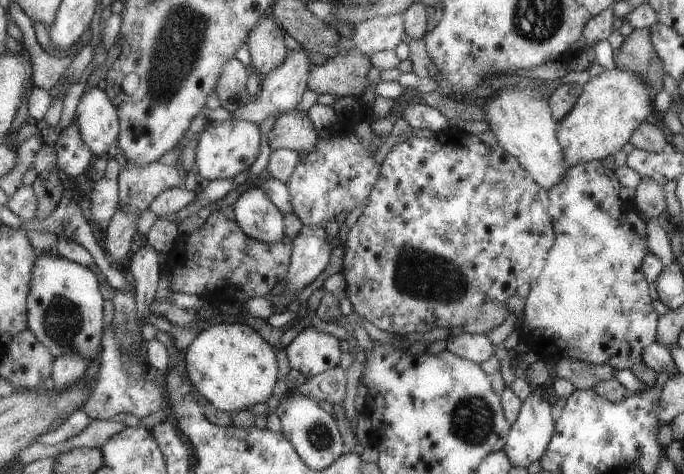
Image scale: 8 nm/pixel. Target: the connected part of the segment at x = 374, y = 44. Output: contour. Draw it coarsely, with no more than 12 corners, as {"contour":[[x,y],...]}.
{"contour":[[404,14],[376,16],[348,36],[370,56],[396,49],[405,32]]}

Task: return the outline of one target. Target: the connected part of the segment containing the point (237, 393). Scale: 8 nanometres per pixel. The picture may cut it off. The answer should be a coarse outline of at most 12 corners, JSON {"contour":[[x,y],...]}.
{"contour":[[247,324],[202,330],[191,384],[226,413],[266,403],[272,346]]}

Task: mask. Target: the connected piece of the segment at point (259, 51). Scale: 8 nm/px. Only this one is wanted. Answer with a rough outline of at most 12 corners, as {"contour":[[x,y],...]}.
{"contour":[[262,18],[248,38],[250,71],[263,78],[286,60],[280,26]]}

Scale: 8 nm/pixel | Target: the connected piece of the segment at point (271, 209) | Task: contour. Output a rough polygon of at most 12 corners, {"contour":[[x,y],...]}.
{"contour":[[251,186],[233,206],[235,221],[264,244],[284,238],[284,214]]}

